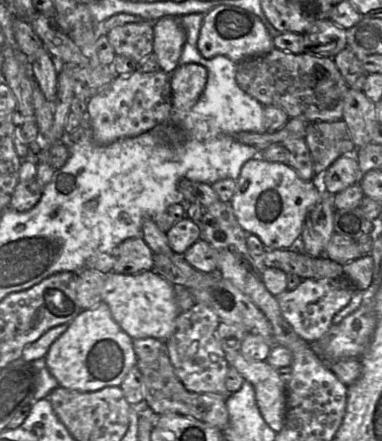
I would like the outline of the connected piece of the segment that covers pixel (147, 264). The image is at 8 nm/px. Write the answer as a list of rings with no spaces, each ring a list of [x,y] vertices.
[[[142,237],[126,239],[118,247],[119,255],[112,272],[137,274],[153,269],[154,253]]]

